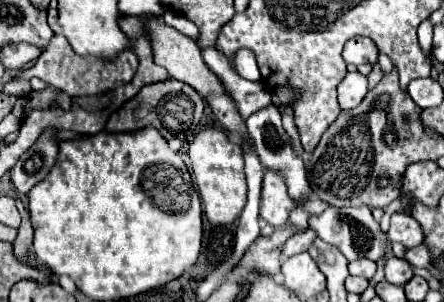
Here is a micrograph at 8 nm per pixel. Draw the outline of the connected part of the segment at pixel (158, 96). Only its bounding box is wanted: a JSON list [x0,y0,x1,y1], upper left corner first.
[106,79,204,141]

